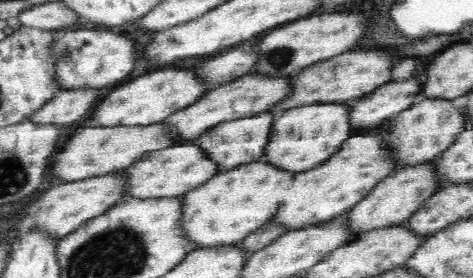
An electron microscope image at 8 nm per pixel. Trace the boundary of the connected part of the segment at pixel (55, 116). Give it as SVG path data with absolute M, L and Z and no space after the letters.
M59 91L45 102L36 112L33 112L25 122L36 126L63 128L79 120L93 104L97 91Z

